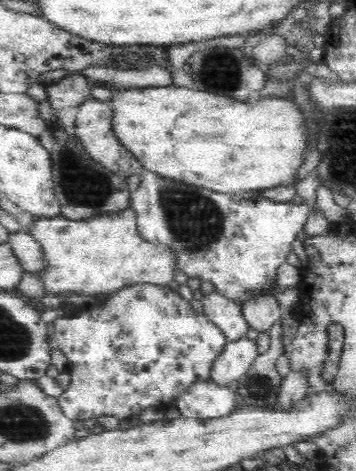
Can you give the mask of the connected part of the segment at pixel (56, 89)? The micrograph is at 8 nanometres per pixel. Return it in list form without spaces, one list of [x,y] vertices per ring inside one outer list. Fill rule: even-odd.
[[[71,72],[58,82],[46,86],[47,99],[54,110],[60,111],[67,106],[80,106],[91,98],[90,90],[95,81],[88,79],[80,72]]]

